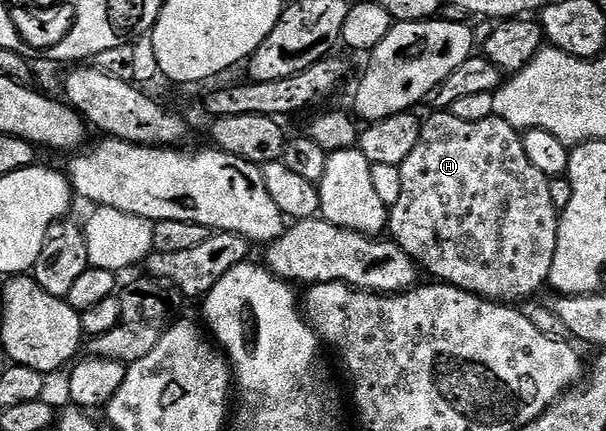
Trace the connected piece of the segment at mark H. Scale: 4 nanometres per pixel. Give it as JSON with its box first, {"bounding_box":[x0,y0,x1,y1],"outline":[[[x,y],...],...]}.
{"bounding_box":[389,110,560,302],"outline":[[[435,110],[430,113],[428,120],[422,121],[423,129],[421,138],[417,138],[417,146],[409,158],[405,158],[403,164],[398,165],[401,174],[401,196],[395,205],[389,208],[389,236],[395,241],[402,252],[409,254],[409,258],[415,261],[416,265],[428,277],[444,284],[452,284],[454,288],[460,288],[466,292],[472,292],[474,296],[481,296],[484,300],[492,302],[519,302],[515,300],[527,300],[534,292],[545,288],[549,278],[549,270],[553,270],[553,254],[557,254],[557,230],[559,229],[560,213],[555,211],[553,197],[549,195],[551,180],[525,155],[525,146],[520,129],[500,116],[493,115],[481,122],[464,122],[461,118],[453,118],[450,110]]]}

